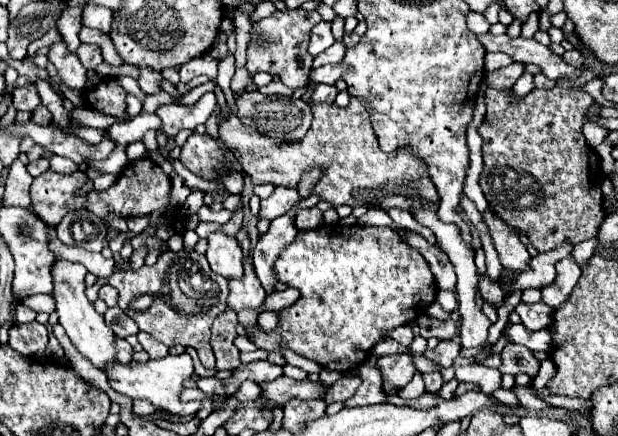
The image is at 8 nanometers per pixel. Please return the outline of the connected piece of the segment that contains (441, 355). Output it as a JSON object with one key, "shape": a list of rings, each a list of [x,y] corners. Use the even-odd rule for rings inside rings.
{"shape":[[[439,341],[439,345],[435,349],[427,349],[423,355],[427,359],[431,359],[439,369],[445,369],[445,367],[453,365],[459,351],[461,351],[461,347],[455,341]]]}

